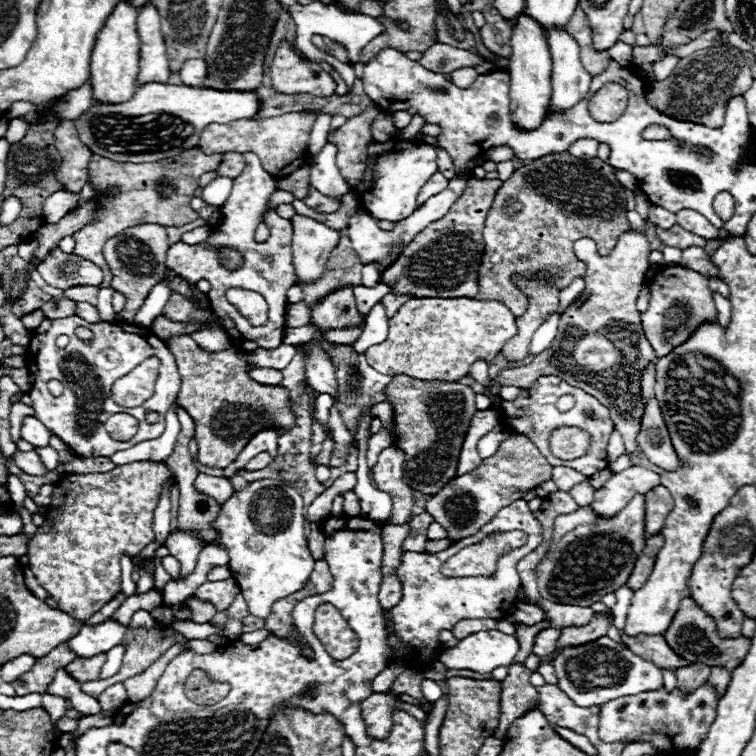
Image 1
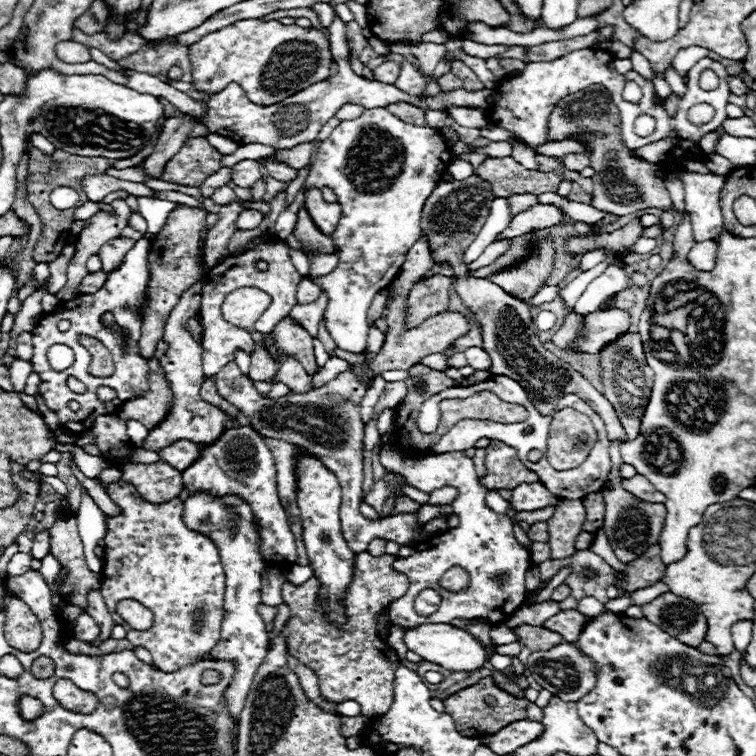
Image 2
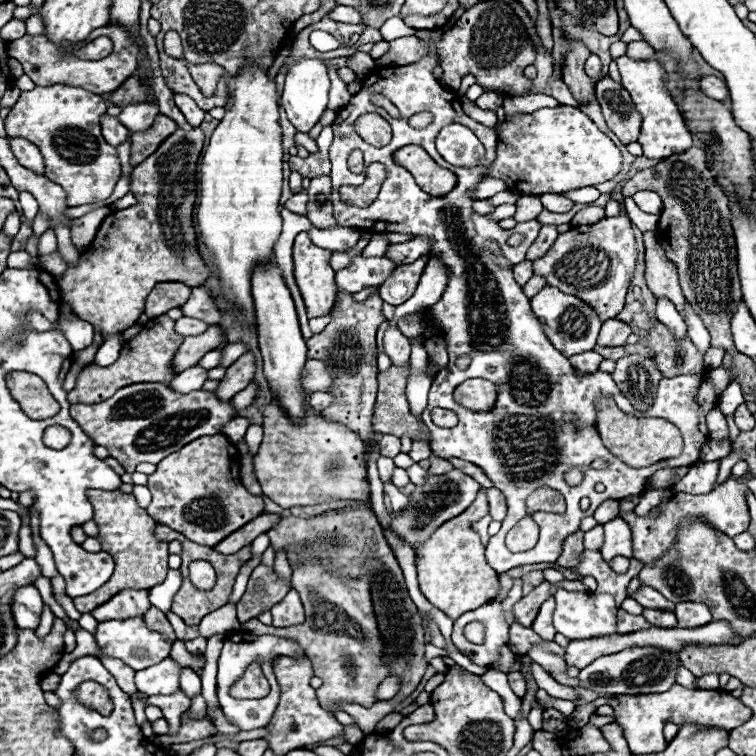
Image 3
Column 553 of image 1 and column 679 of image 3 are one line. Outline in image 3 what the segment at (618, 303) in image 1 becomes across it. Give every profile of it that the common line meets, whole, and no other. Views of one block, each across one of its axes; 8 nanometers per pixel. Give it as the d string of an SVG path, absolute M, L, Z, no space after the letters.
M656 322L648 336L648 346L654 350L654 362L664 378L680 376L680 374L692 374L692 372L704 372L704 358L696 350L696 346L690 342L690 338L678 342L670 334L670 330Z

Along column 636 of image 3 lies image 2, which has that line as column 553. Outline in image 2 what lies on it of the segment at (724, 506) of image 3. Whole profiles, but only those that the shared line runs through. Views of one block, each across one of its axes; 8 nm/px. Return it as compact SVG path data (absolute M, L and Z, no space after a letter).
M560 500L556 514L548 520L550 558L568 558L576 552L574 542L586 522L586 508L582 500Z

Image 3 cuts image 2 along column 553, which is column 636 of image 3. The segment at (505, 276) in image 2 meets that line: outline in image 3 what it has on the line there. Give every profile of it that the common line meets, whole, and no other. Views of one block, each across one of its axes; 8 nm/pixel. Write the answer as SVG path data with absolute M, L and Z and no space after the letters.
M624 208L618 216L604 218L590 226L574 226L566 234L560 234L554 246L534 262L534 274L544 276L548 286L574 294L588 302L602 320L616 318L624 308L624 296L636 270L636 238L630 218Z

